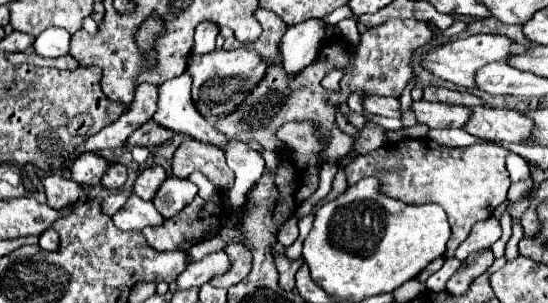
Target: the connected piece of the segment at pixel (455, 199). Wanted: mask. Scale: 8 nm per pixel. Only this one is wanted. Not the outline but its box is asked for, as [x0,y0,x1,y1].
[345,138,511,256]

